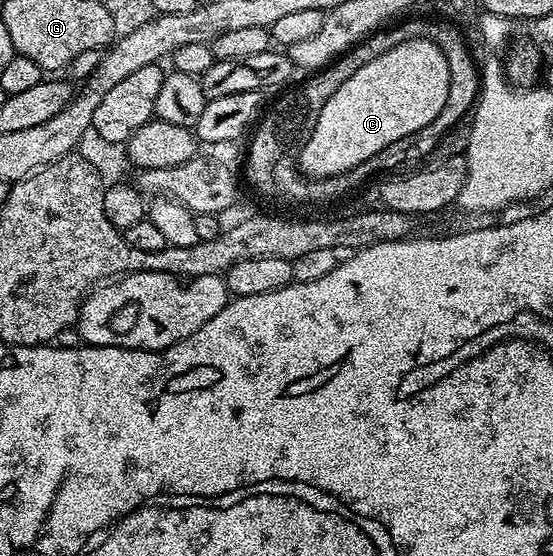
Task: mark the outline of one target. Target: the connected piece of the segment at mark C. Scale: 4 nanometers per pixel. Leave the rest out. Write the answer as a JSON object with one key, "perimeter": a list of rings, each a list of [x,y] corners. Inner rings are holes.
{"perimeter":[[[414,37],[405,43],[369,59],[321,107],[317,127],[309,135],[298,155],[298,168],[308,178],[330,178],[357,167],[377,155],[397,139],[421,131],[443,113],[449,95],[449,63],[437,43]]]}

